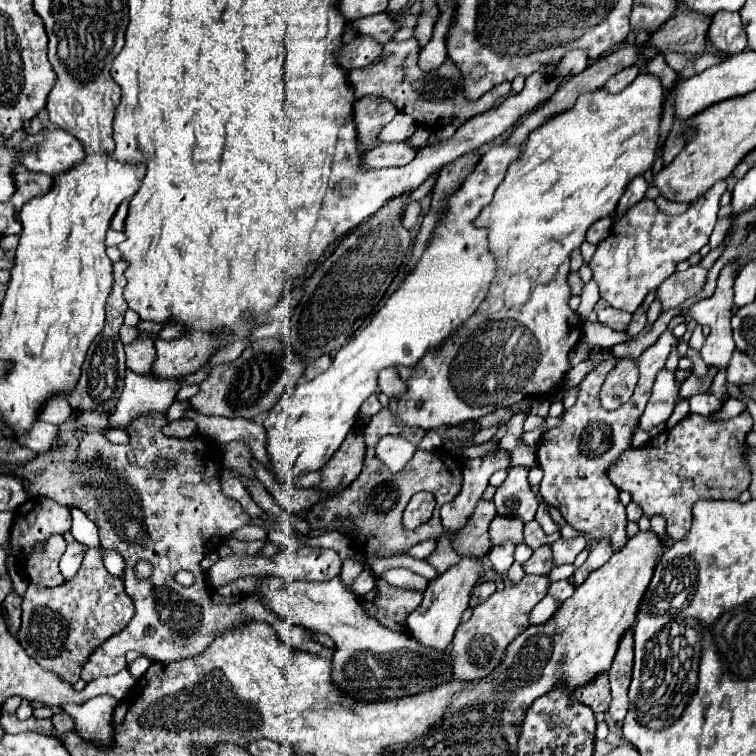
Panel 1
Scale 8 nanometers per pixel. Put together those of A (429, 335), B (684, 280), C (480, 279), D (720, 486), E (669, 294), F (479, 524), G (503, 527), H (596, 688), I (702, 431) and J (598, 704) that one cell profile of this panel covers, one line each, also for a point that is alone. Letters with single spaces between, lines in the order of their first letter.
A C
B E
D I
F
G
H J

